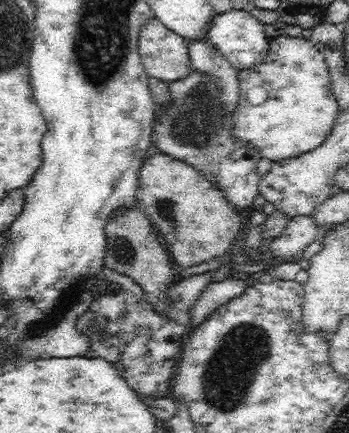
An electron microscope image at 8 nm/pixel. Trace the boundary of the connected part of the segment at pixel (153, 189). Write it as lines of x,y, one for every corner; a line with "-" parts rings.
159,152
152,157
145,157
139,170
139,177
136,191
137,203
142,203
143,207
146,207
152,223
160,229
162,235
158,233
158,236
163,240
175,267
180,269
190,267
226,253
236,243
238,235
243,233
242,217
240,216
242,211
230,206
223,191
189,163

